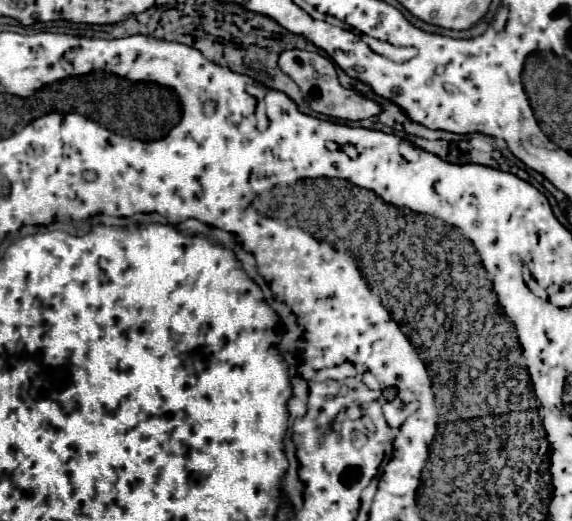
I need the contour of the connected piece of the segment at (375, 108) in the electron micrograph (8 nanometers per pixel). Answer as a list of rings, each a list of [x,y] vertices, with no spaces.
[[[286,50],[278,58],[278,66],[282,72],[286,72],[286,76],[290,76],[298,84],[306,104],[318,114],[338,118],[338,120],[364,120],[364,118],[372,118],[372,116],[380,114],[380,106],[374,100],[362,98],[354,90],[342,88],[338,82],[338,76],[336,76],[334,62],[328,60],[326,56],[320,56],[318,52]]]

